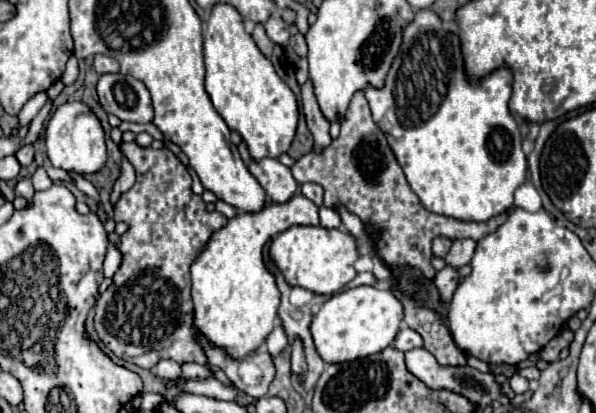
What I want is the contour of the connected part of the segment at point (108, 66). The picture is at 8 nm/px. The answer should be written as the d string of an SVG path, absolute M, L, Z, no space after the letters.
M97 55L95 61L93 61L93 67L99 75L103 73L117 73L119 71L119 63L107 55Z

